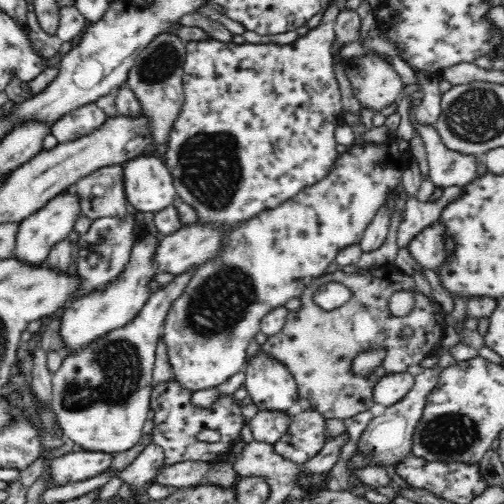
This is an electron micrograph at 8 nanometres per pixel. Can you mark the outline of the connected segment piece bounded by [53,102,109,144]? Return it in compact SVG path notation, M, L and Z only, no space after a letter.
M90 103L68 114L64 114L53 126L53 136L61 144L75 142L76 140L92 135L94 131L101 130L109 120L96 103Z

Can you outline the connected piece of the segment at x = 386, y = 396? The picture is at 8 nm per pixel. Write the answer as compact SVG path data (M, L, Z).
M402 372L380 378L374 388L374 402L390 407L402 401L414 389L415 376Z

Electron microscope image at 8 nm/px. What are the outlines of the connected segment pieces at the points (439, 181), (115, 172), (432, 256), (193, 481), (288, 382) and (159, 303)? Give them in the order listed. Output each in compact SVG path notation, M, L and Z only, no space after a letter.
M416 120L412 121L411 125L424 140L430 165L430 179L435 187L463 188L476 178L481 156L445 148L433 125L422 125Z
M122 166L96 169L78 180L72 190L78 195L79 214L92 222L98 218L124 218L131 210L124 193Z
M441 224L422 226L418 234L407 245L412 258L422 267L437 272L437 268L442 266L442 262L448 258L444 250L443 234L445 230Z
M178 462L170 466L164 466L156 475L154 482L160 486L175 486L187 488L200 484L208 474L208 462Z
M256 356L245 365L245 389L252 404L260 412L290 414L301 397L292 373L278 360Z
M192 271L175 275L158 292L148 297L132 322L128 322L120 330L110 332L104 338L98 338L86 350L82 350L82 354L65 356L61 367L53 372L52 411L59 422L62 434L67 435L84 451L120 454L134 448L140 442L142 428L144 422L148 420L148 410L151 408L150 398L153 390L150 389L150 382L152 382L154 352L161 336L161 326L170 306L184 292L192 275Z

